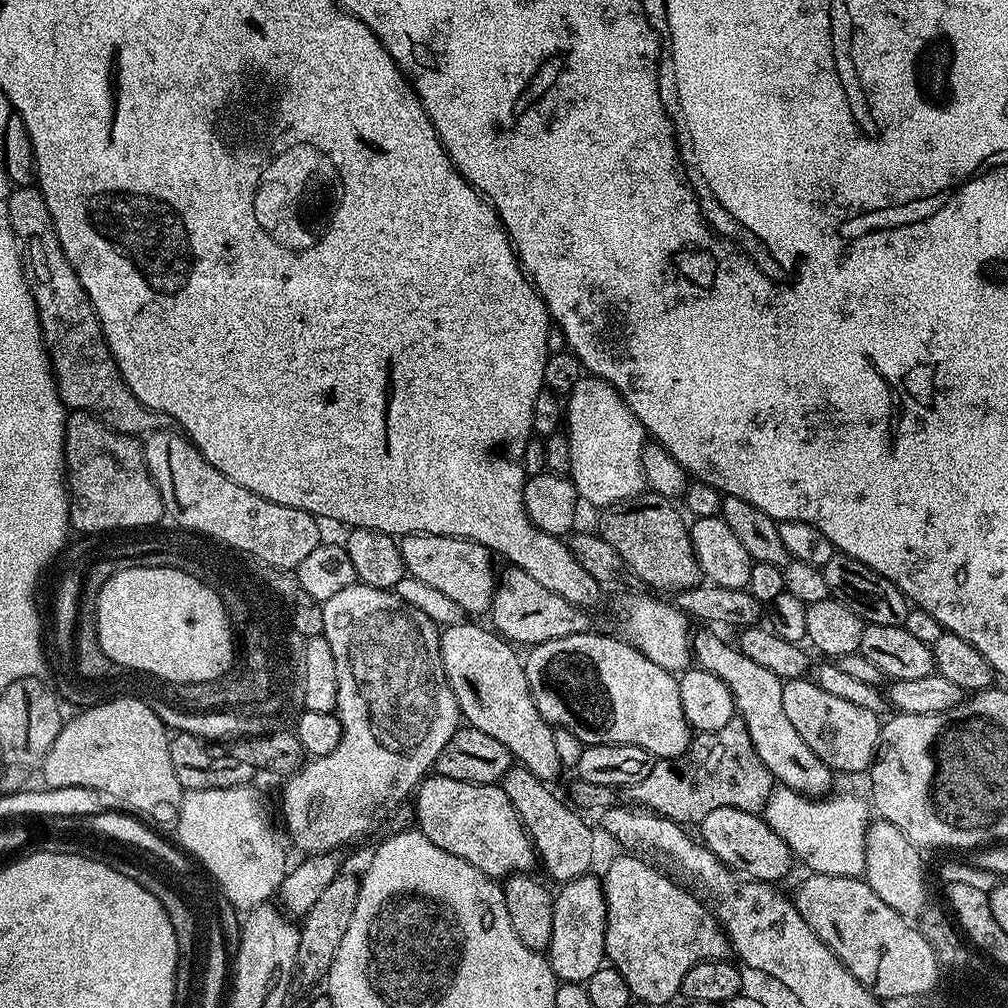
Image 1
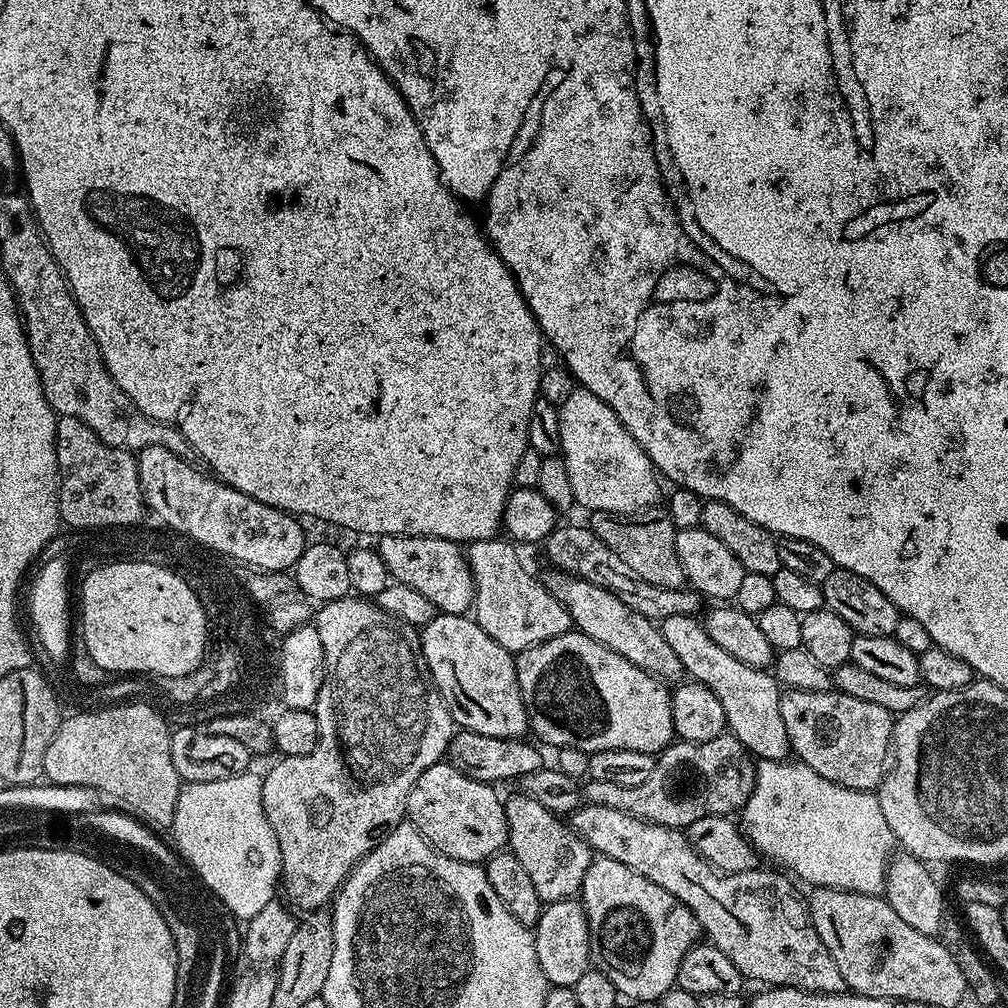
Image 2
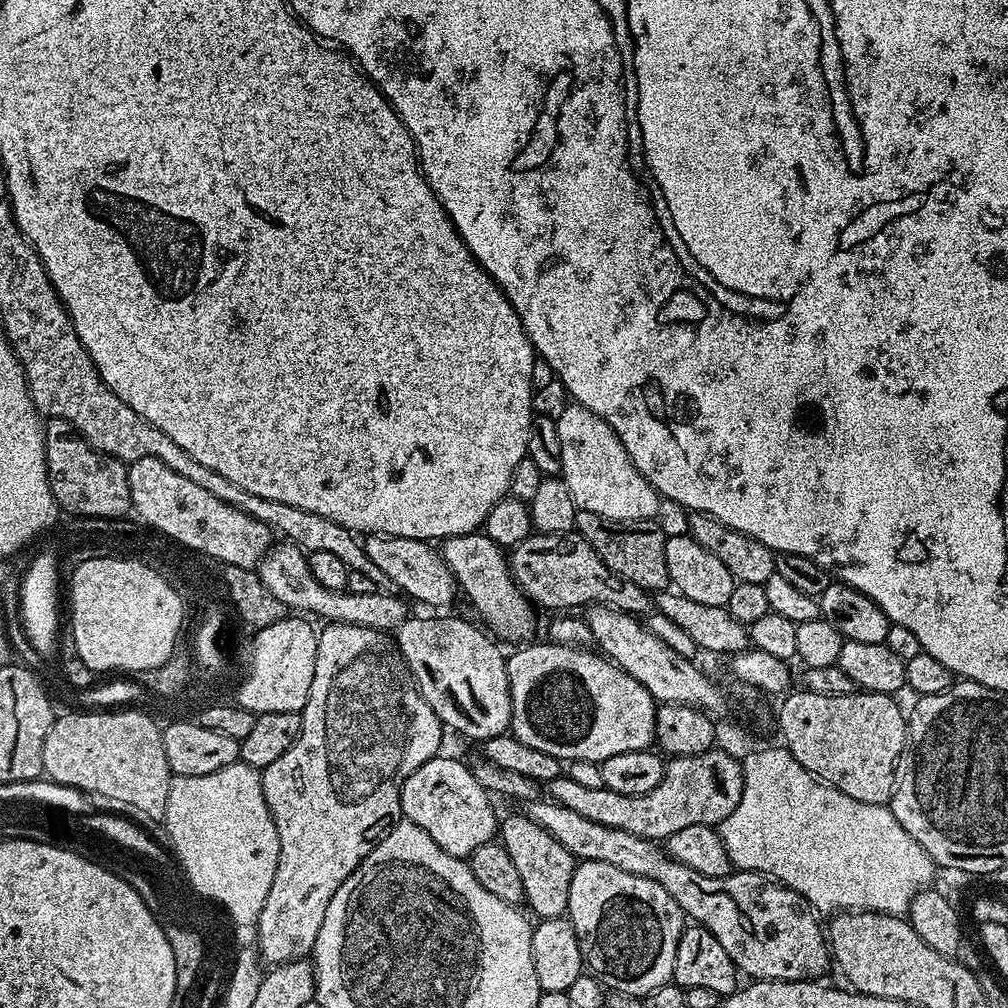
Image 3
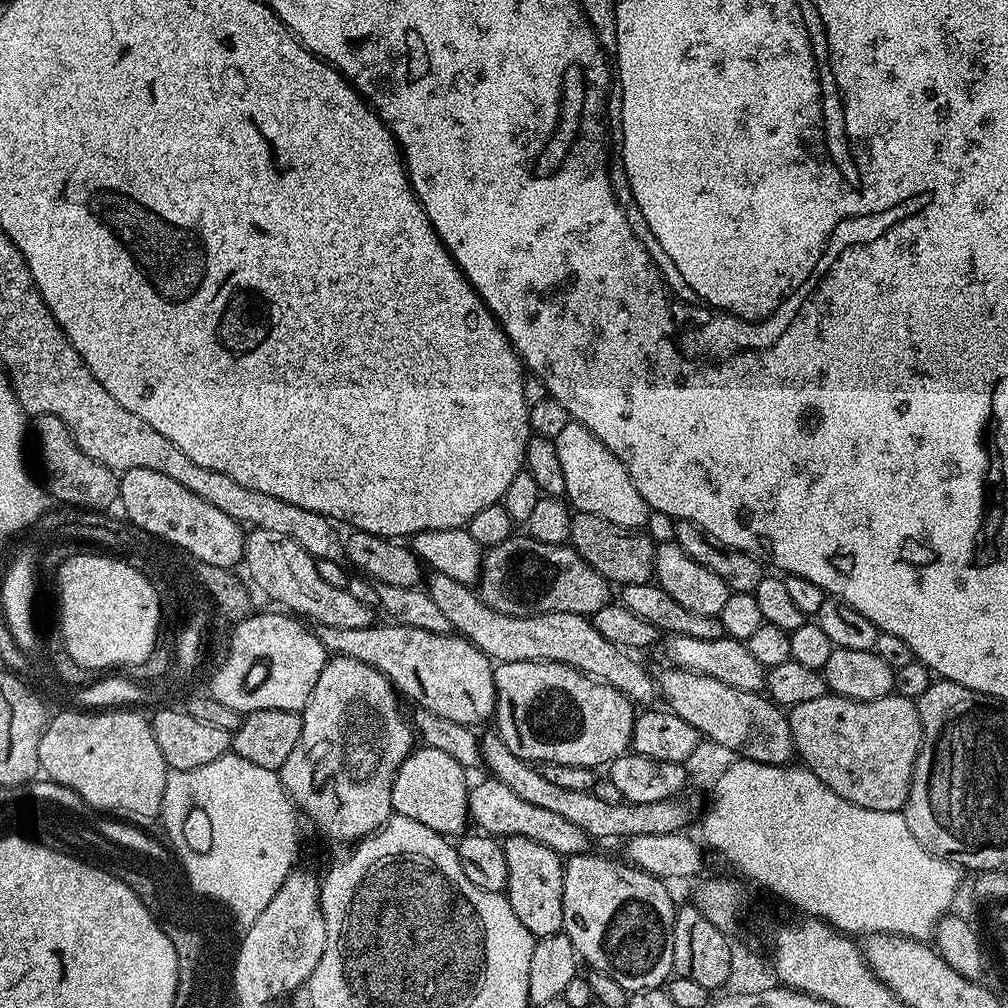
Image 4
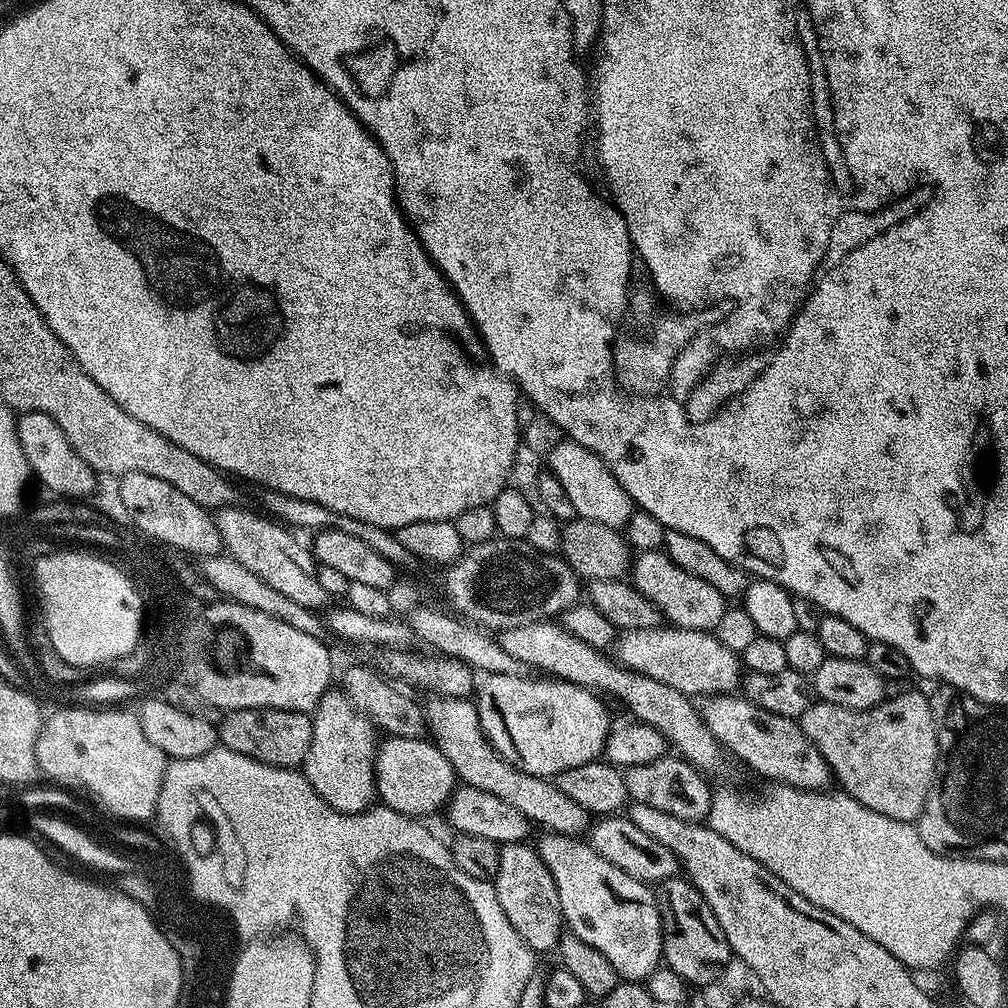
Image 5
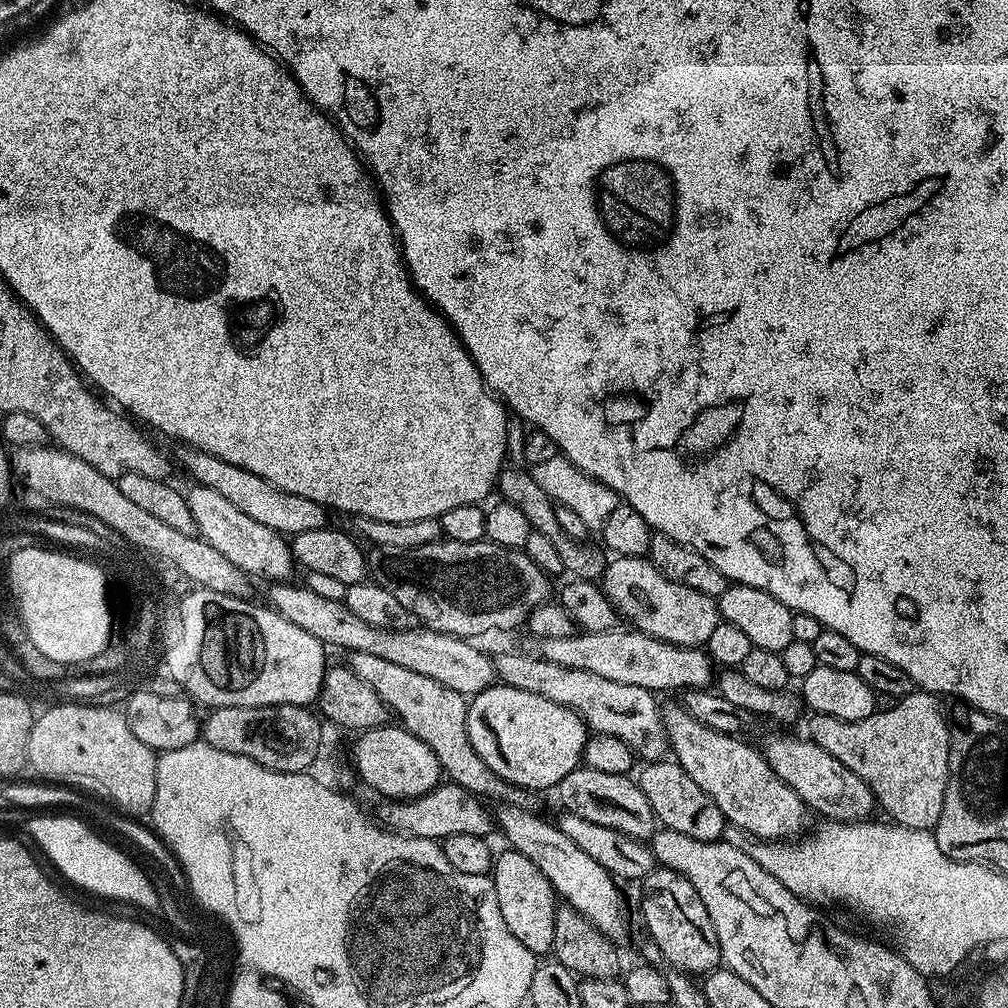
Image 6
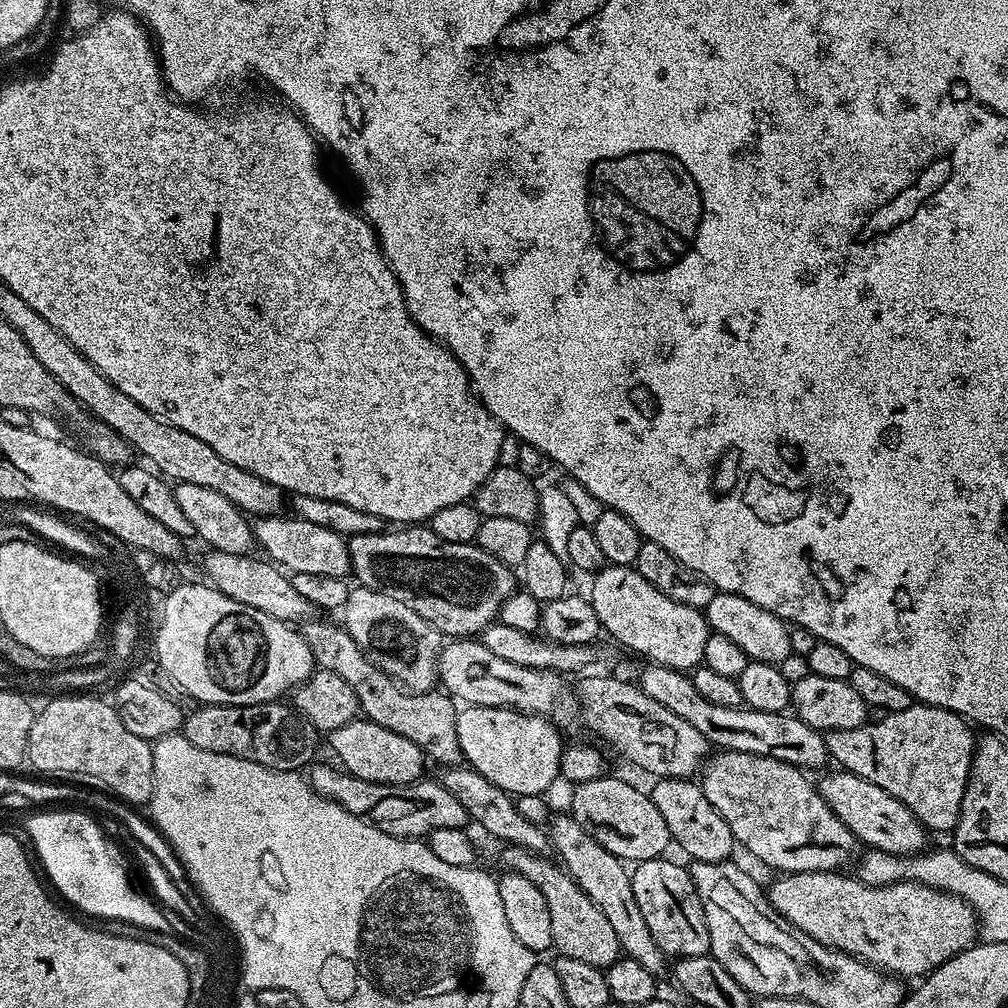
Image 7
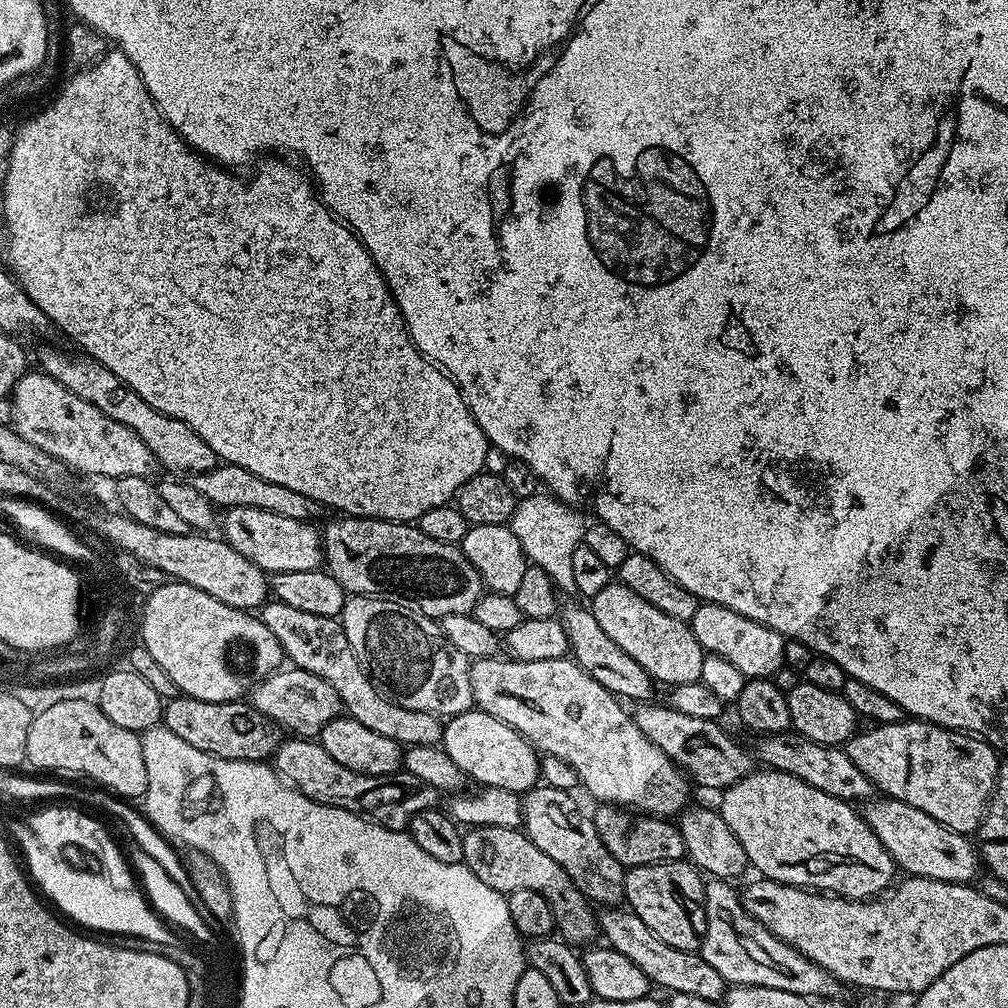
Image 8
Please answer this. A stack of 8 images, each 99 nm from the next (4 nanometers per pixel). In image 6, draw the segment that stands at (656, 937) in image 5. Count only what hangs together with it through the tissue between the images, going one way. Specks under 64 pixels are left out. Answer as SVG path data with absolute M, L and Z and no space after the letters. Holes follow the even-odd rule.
M501 803L495 809L494 824L508 839L507 847L518 854L526 854L556 891L557 897L567 907L586 917L604 936L620 942L628 932L628 904L620 893L621 885L586 850L578 850L562 830L551 820L543 820L533 810L522 810L522 806Z

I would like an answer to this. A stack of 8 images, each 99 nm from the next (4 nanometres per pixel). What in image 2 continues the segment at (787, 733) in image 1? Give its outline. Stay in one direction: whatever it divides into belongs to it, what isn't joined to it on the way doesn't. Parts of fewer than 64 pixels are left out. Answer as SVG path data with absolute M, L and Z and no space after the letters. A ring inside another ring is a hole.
M674 614L659 621L658 627L670 650L678 654L678 662L682 662L685 673L695 683L705 684L718 694L718 702L722 702L722 710L726 710L727 731L742 742L746 751L751 752L757 761L789 759L788 735L780 709L782 688L775 675L763 668L746 666L746 662L738 662L738 658L726 654L726 650L710 640L696 616Z

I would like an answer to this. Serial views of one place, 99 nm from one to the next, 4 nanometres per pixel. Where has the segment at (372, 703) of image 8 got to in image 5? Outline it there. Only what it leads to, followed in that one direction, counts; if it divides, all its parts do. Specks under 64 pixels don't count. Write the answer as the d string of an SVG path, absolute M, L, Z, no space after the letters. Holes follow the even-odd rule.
M433 695L429 700L432 701L423 705L424 717L428 723L427 735L432 743L436 745L436 748L442 750L446 762L450 762L450 766L460 784L469 784L478 790L486 790L486 794L494 794L494 798L502 798L502 802L507 802L508 805L514 806L514 810L518 810L518 814L525 816L533 825L541 824L541 829L557 832L559 836L580 838L589 831L590 814L588 811L582 806L578 806L578 802L574 802L574 798L562 794L562 790L558 790L555 782L543 776L526 774L522 770L515 768L510 762L503 760L496 753L494 746L486 738L486 734L480 725L478 710L471 699L461 696Z

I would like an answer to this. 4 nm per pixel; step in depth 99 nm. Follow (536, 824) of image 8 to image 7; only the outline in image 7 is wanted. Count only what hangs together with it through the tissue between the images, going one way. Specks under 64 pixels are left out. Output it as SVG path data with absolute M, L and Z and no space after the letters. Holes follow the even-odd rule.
M571 814L553 815L546 828L551 851L557 852L559 863L586 890L586 898L594 902L606 914L614 934L618 934L621 953L634 962L642 962L650 974L657 978L669 971L669 957L654 942L654 934L650 934L650 926L646 926L646 918L642 918L642 910L638 910L638 901L634 898L634 886L625 861L619 860L610 850L602 847Z

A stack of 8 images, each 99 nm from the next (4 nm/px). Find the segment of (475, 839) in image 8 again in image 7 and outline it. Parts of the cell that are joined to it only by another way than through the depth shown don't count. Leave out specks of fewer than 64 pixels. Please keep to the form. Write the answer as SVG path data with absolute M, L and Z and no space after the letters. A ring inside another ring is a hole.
M515 846L501 847L500 860L507 871L522 874L529 882L534 882L538 890L542 890L542 898L546 898L546 906L550 910L550 934L555 951L566 958L574 958L574 962L586 962L586 966L594 966L606 970L611 964L621 959L622 953L618 934L610 926L606 914L590 898L586 898L586 890L574 882L567 870L547 860L547 855L538 852L527 852Z

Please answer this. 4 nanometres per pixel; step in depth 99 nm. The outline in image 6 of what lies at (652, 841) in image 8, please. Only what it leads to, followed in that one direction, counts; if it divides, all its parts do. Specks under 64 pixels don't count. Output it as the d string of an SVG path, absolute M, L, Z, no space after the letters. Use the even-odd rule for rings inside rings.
M583 766L570 770L566 778L558 786L563 811L574 814L578 818L586 818L586 822L594 822L597 826L606 826L610 830L618 830L636 840L647 841L657 831L658 821L650 802L646 802L646 794L642 794L639 783L631 775L619 776L606 774L602 770Z

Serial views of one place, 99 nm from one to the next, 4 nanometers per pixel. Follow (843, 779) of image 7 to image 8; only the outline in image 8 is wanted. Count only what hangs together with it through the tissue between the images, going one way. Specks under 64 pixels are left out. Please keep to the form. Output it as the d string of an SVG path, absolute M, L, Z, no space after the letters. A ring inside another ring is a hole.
M873 798L863 805L864 821L878 834L878 842L886 846L897 869L908 876L934 878L942 882L972 884L982 861L975 843L963 832L950 830L942 822L922 814L914 806L891 798Z

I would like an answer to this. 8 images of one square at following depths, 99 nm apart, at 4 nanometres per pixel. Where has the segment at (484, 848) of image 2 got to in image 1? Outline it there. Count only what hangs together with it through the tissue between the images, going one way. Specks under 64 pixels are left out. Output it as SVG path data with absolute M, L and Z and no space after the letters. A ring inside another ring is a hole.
M432 774L420 781L414 793L415 800L414 820L418 825L418 831L430 838L434 846L442 846L446 854L454 854L470 862L470 866L493 878L506 878L513 872L533 871L532 864L534 868L538 860L536 849L532 847L532 839L524 831L523 822L518 818L510 798L506 798L500 784L471 784Z

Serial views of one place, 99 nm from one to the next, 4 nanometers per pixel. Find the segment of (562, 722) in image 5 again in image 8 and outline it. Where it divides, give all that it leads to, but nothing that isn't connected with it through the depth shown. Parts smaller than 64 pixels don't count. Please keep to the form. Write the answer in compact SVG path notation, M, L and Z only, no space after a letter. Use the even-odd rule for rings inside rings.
M469 710L451 717L444 724L442 747L446 754L450 754L450 762L454 762L454 766L458 766L458 770L462 770L469 781L477 780L475 783L485 788L501 788L523 794L537 787L540 780L540 756L532 743L518 734L518 730L506 726L506 722L485 712Z

